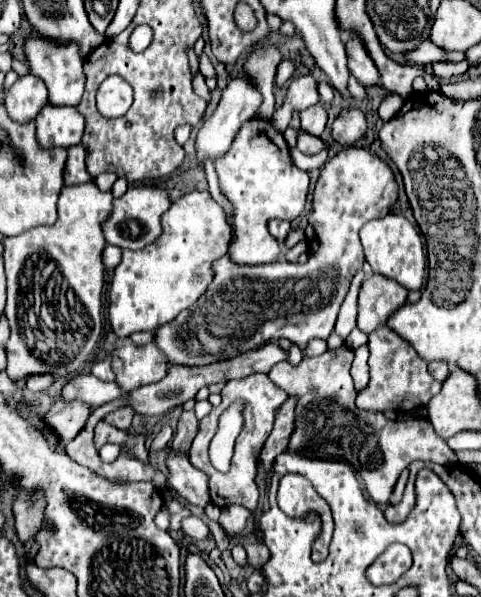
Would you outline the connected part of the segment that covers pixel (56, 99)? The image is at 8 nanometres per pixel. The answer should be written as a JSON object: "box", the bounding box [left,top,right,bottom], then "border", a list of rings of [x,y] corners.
{"box":[23,32,85,106],"border":[[[31,32],[25,38],[23,44],[25,60],[33,76],[39,76],[47,90],[49,90],[49,102],[53,106],[77,106],[81,100],[81,94],[85,90],[85,74],[83,74],[83,58],[79,52],[79,46],[75,42],[55,42],[51,38],[45,38],[41,34]]]}

